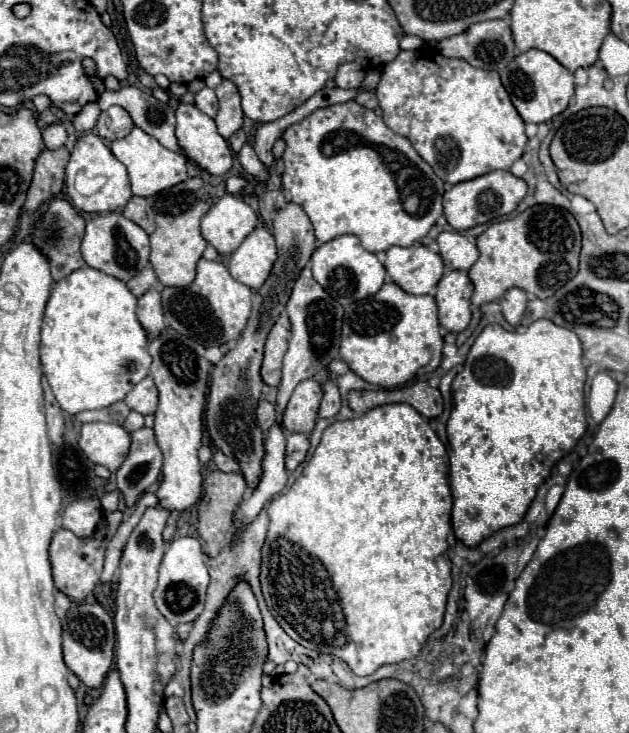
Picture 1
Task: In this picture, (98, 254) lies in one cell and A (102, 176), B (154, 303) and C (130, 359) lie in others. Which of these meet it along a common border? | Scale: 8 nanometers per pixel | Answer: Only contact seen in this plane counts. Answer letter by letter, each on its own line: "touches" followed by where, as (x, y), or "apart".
A: touches (109, 211)
B: apart
C: touches (106, 273)

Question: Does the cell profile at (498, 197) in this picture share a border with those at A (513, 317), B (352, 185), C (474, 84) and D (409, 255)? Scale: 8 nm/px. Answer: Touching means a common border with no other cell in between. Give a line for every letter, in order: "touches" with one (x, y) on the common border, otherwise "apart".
A: apart
B: touches (442, 200)
C: touches (479, 175)
D: apart

